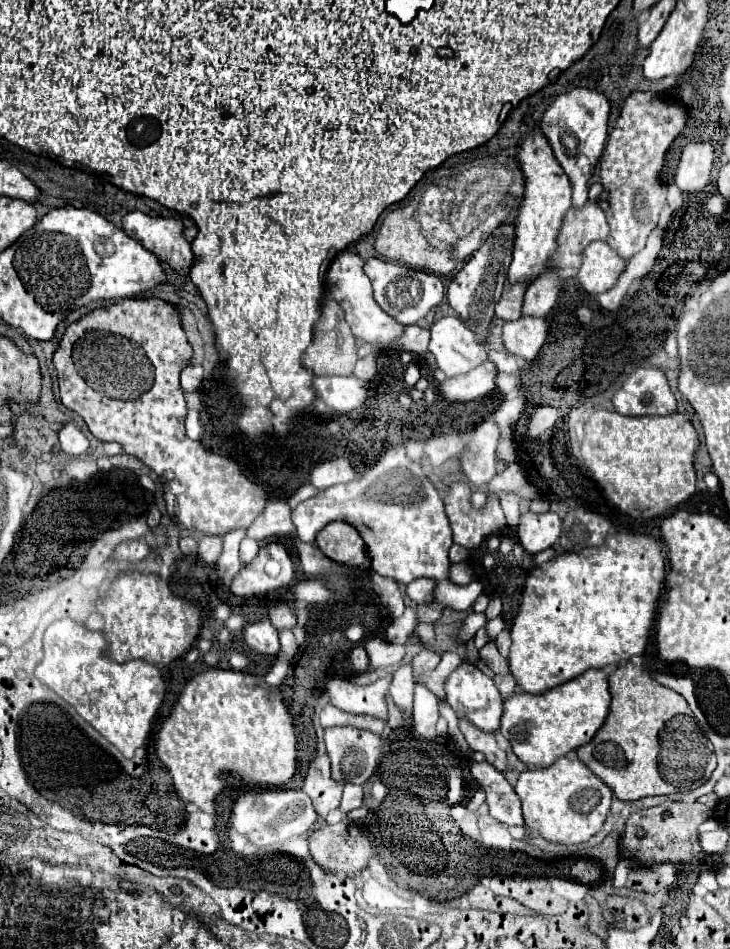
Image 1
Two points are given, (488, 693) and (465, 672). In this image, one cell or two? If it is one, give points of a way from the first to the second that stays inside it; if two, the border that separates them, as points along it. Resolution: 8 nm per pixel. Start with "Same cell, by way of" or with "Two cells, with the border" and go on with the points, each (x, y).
Same cell, by way of (472, 688)

